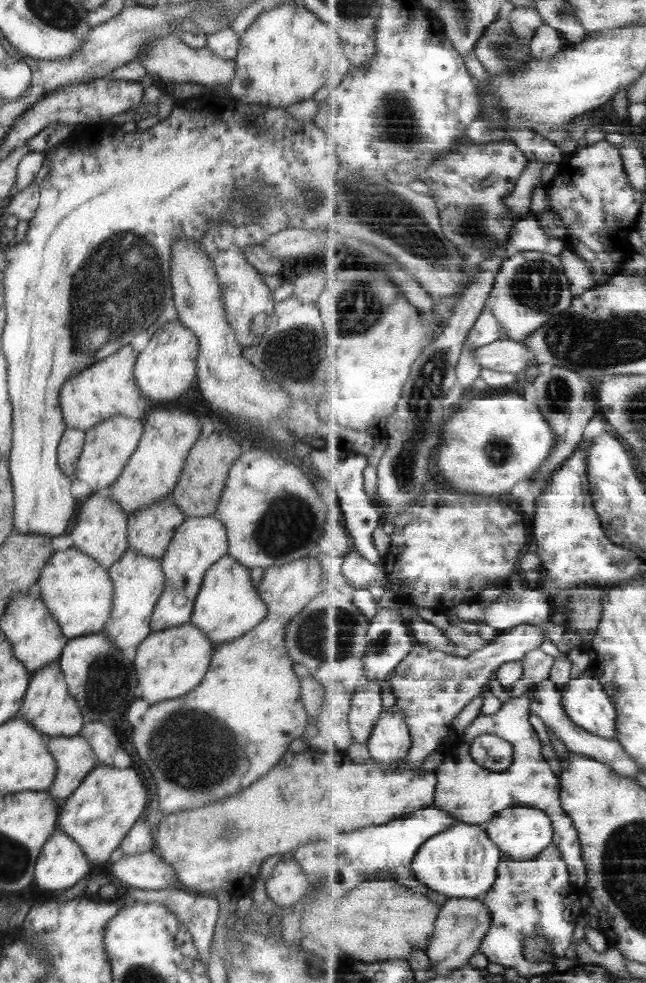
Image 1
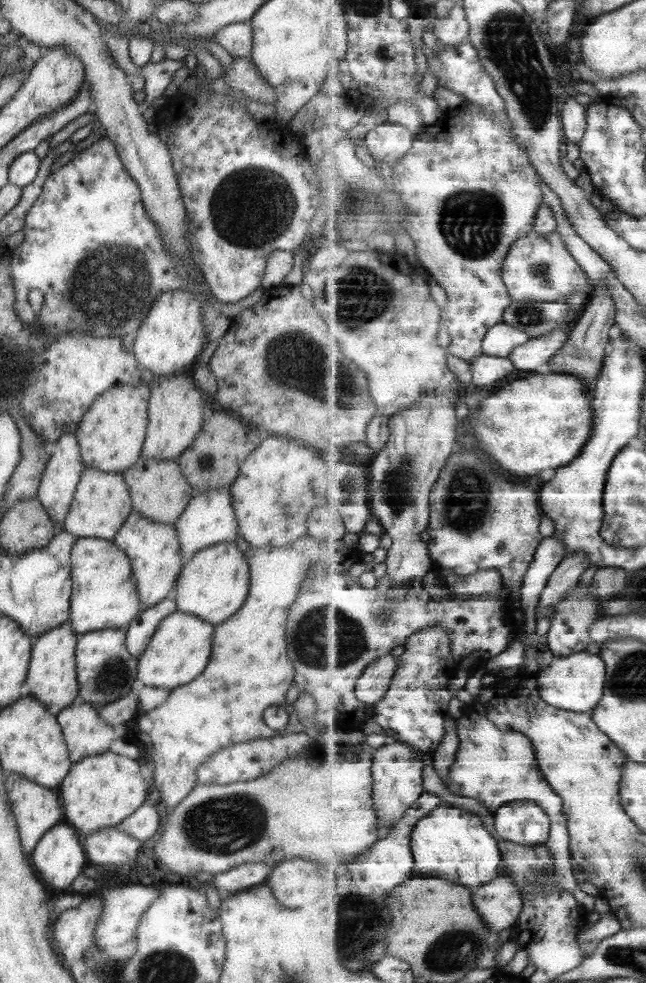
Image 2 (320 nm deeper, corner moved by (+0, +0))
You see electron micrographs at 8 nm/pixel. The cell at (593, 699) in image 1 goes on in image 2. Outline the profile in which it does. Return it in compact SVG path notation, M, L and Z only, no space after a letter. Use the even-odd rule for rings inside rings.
M583 651L554 657L552 662L537 674L540 695L545 702L563 710L591 713L604 697L606 662L601 654Z

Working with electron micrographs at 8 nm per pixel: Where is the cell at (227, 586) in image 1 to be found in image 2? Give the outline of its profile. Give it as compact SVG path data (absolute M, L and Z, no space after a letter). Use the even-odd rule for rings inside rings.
M232 541L206 546L192 554L174 582L176 610L198 616L213 626L231 616L245 600L249 586L249 566Z

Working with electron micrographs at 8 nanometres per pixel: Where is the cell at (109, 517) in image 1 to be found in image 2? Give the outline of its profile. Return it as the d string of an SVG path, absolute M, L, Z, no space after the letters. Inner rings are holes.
M84 467L64 519L64 530L77 538L104 538L111 541L132 509L128 486L121 472L103 472Z

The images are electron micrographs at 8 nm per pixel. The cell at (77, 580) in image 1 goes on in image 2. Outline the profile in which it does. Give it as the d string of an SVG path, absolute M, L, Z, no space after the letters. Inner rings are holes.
M79 537L71 547L69 572L71 572L72 589L70 592L69 622L77 635L101 629L119 629L127 625L140 612L140 602L129 559L111 540L104 538Z

